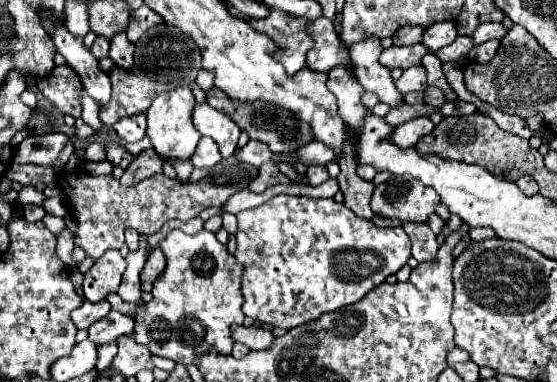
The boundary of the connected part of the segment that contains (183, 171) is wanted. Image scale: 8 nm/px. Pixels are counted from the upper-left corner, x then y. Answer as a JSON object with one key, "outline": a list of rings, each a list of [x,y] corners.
{"outline":[[[165,158],[165,161],[169,162],[172,166],[174,166],[177,176],[180,181],[186,182],[192,173],[194,167],[193,164],[191,163],[190,159],[170,159],[170,158]]]}

